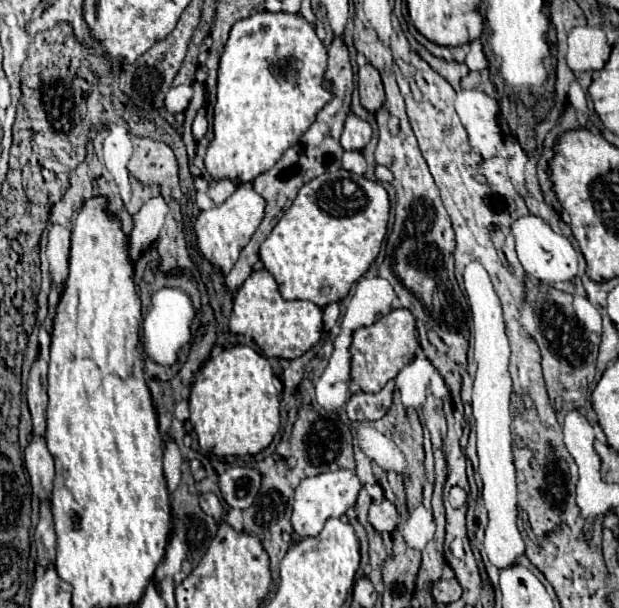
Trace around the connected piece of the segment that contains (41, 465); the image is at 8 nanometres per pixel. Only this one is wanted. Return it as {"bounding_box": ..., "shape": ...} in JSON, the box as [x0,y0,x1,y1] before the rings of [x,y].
{"bounding_box":[24,435,54,499],"shape":[[[32,435],[28,447],[24,451],[24,465],[28,469],[34,495],[38,499],[50,499],[52,481],[54,481],[54,459],[46,449],[46,439],[40,435]]]}

